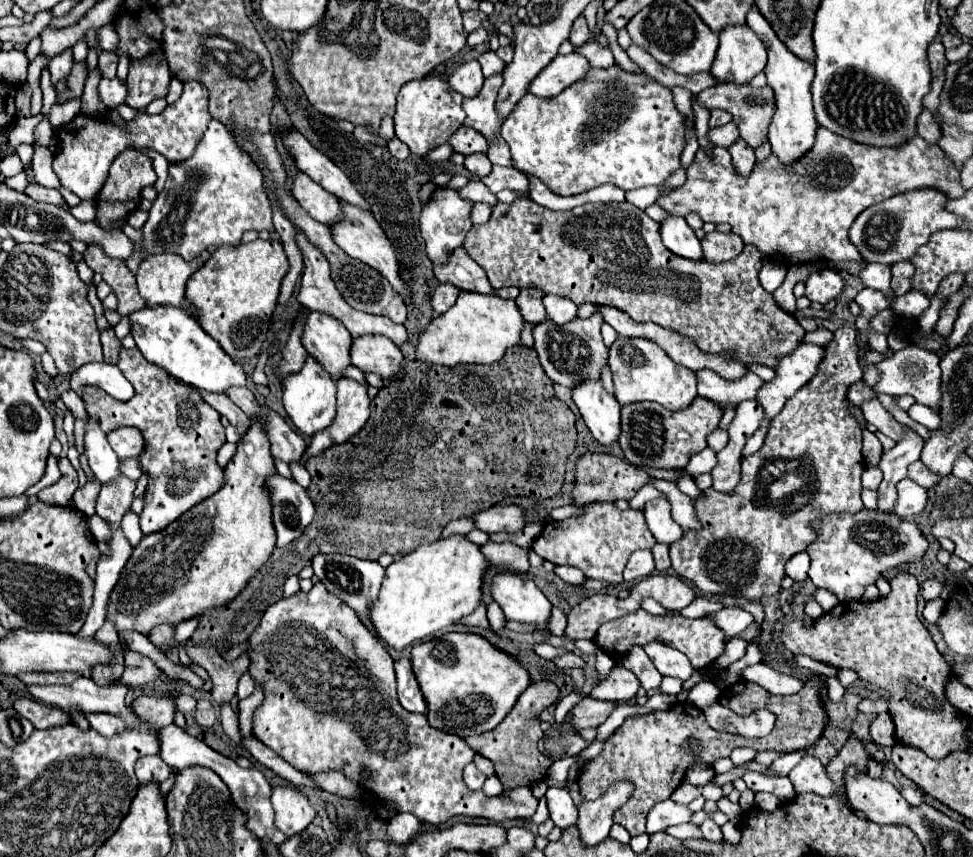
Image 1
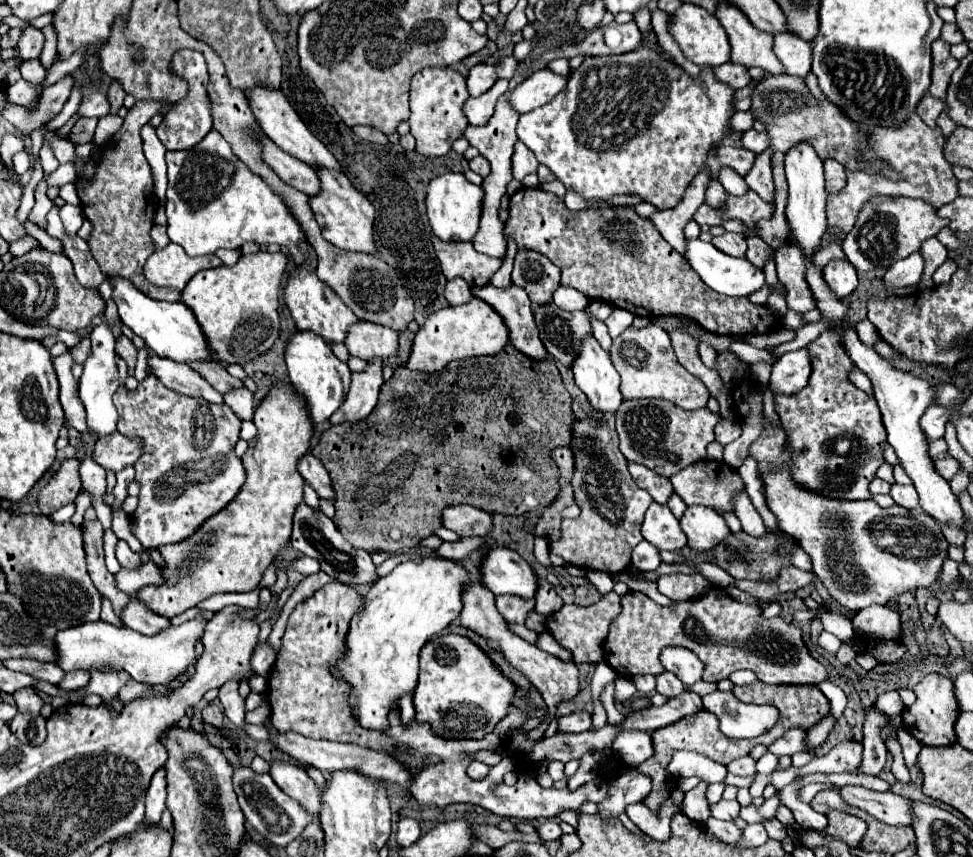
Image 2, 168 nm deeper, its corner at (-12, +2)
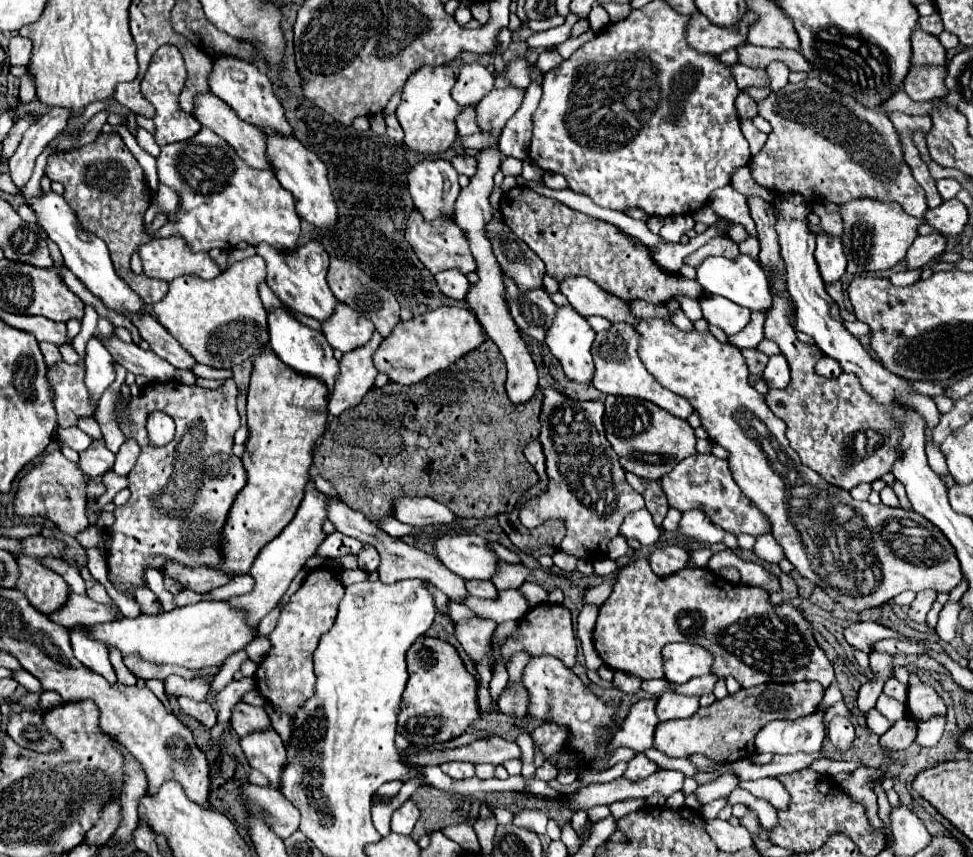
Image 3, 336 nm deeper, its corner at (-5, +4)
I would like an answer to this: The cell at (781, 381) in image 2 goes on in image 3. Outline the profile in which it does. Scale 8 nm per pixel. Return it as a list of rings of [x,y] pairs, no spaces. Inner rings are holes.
[[[783,354],[769,356],[763,378],[769,388],[785,388],[789,384],[789,364]]]

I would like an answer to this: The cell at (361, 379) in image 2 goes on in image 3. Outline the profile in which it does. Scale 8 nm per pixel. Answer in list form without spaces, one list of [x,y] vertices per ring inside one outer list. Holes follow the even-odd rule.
[[[375,332],[373,338],[369,340],[369,344],[347,352],[341,358],[341,376],[337,380],[335,392],[329,400],[329,414],[339,416],[341,412],[357,406],[363,396],[373,388],[375,376],[377,376],[377,368],[373,364],[373,352],[379,348],[381,344],[381,334]]]

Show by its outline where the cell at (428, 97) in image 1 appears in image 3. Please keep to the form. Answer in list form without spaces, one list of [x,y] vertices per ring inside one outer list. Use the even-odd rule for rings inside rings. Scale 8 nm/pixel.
[[[421,66],[419,72],[413,72],[413,76],[409,76],[395,116],[405,130],[405,144],[415,152],[441,154],[457,140],[455,116],[461,112],[461,106],[451,98],[453,84],[455,74],[449,66]]]

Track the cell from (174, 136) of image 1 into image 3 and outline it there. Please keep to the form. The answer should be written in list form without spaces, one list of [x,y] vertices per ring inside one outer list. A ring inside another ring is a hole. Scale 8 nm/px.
[[[161,46],[151,64],[149,64],[149,70],[141,82],[141,92],[143,96],[153,102],[153,106],[157,108],[157,114],[153,118],[155,122],[155,142],[159,146],[165,146],[165,144],[173,144],[173,142],[183,142],[183,140],[189,140],[193,138],[199,130],[201,130],[201,124],[195,116],[189,116],[187,112],[181,112],[181,106],[177,104],[177,96],[181,94],[181,88],[185,84],[185,60],[179,52],[179,48],[173,48],[173,46]]]

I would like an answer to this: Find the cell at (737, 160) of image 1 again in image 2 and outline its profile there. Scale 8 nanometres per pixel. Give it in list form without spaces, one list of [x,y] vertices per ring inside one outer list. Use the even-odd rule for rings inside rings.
[[[772,148],[758,154],[752,170],[744,178],[746,184],[750,186],[750,190],[754,190],[764,202],[774,200],[774,182],[772,182],[772,164],[770,164],[772,154],[774,154]]]

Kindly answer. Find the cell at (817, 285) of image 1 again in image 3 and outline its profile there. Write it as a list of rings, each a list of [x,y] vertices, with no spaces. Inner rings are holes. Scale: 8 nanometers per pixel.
[[[817,236],[817,250],[815,250],[815,260],[819,264],[821,278],[825,284],[839,282],[845,274],[847,258],[843,254],[843,246],[839,236]]]

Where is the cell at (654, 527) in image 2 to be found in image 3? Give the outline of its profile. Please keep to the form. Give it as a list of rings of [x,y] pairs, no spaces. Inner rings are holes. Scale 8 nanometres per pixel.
[[[643,508],[643,510],[631,512],[625,518],[625,522],[621,526],[621,534],[629,540],[639,540],[643,546],[653,546],[659,542],[663,528],[657,528],[653,524],[653,518],[649,516],[649,510]]]

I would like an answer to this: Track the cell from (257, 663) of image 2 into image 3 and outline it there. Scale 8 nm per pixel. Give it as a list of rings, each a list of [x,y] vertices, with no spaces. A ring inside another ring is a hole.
[[[275,608],[273,612],[269,612],[261,624],[259,624],[259,638],[269,638],[269,634],[273,632],[273,626],[277,624],[277,618],[279,618],[279,608]]]

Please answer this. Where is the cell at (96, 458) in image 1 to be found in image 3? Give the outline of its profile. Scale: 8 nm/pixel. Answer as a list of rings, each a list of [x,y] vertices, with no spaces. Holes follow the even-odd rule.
[[[93,336],[87,342],[87,354],[85,354],[85,386],[89,390],[95,410],[99,406],[103,392],[113,384],[113,380],[115,380],[113,356],[103,346],[103,342],[97,336]]]

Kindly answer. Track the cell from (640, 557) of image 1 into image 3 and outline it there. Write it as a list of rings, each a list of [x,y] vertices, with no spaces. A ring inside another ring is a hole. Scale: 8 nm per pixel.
[[[617,536],[617,538],[611,540],[611,544],[609,544],[609,554],[607,554],[607,556],[611,556],[613,560],[615,560],[615,558],[621,558],[621,556],[631,556],[631,558],[635,558],[635,550],[629,546],[629,542],[627,542],[625,536]]]

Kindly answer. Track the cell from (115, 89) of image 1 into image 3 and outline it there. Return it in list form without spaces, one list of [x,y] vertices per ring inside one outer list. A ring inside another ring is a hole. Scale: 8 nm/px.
[[[51,108],[45,116],[41,116],[23,134],[23,140],[21,140],[17,152],[9,158],[9,174],[11,174],[11,178],[19,190],[31,178],[37,156],[67,126],[67,120],[69,120],[67,108]]]

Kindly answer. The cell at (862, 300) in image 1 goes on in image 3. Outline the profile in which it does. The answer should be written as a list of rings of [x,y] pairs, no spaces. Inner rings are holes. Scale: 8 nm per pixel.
[[[931,234],[931,236],[919,236],[907,256],[905,256],[905,264],[907,264],[907,270],[919,270],[923,268],[927,262],[931,262],[935,256],[943,254],[945,250],[945,236],[941,234]]]

